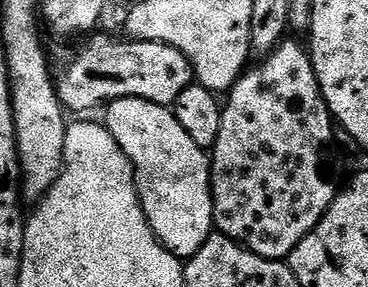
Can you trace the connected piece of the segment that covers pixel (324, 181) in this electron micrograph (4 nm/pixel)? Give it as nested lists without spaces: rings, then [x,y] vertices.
[[[284,40],[280,43],[279,46],[276,47],[275,50],[272,51],[271,54],[267,55],[267,57],[263,59],[263,62],[264,67],[254,67],[255,65],[253,65],[251,69],[240,75],[240,78],[237,79],[236,83],[234,83],[232,89],[227,92],[226,101],[222,106],[222,128],[218,128],[218,140],[216,141],[216,145],[213,146],[210,151],[210,165],[212,168],[212,220],[215,229],[219,231],[219,233],[226,235],[228,238],[233,238],[233,240],[235,240],[239,246],[245,246],[245,248],[247,248],[250,252],[254,252],[263,258],[275,258],[277,260],[284,260],[287,259],[288,255],[292,253],[293,248],[295,248],[299,242],[302,241],[302,239],[305,238],[305,236],[307,236],[309,232],[311,232],[322,220],[322,216],[324,213],[326,213],[326,211],[328,211],[330,204],[335,200],[338,193],[338,185],[336,186],[336,162],[334,159],[332,159],[332,154],[334,155],[334,119],[328,110],[326,100],[322,96],[322,88],[318,84],[318,76],[312,67],[311,53],[309,53],[305,47],[303,50],[303,48],[300,47],[298,43],[290,42],[290,40]]]

